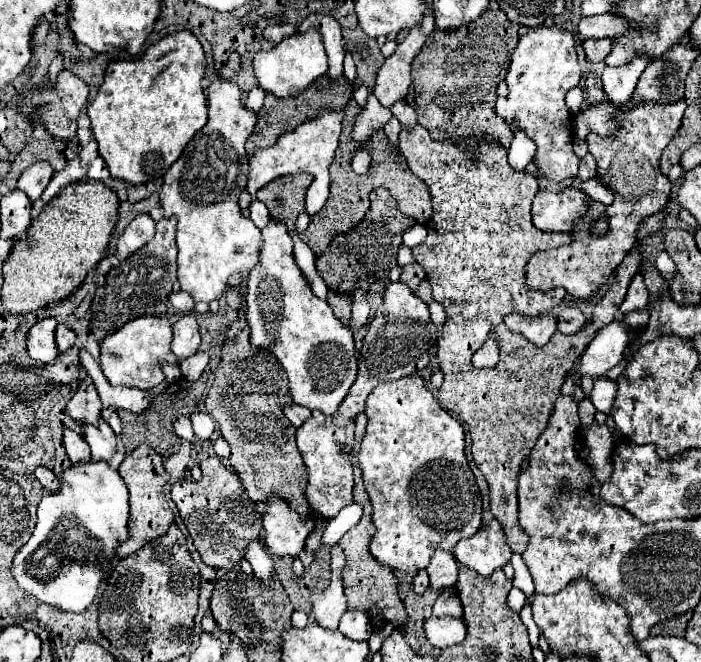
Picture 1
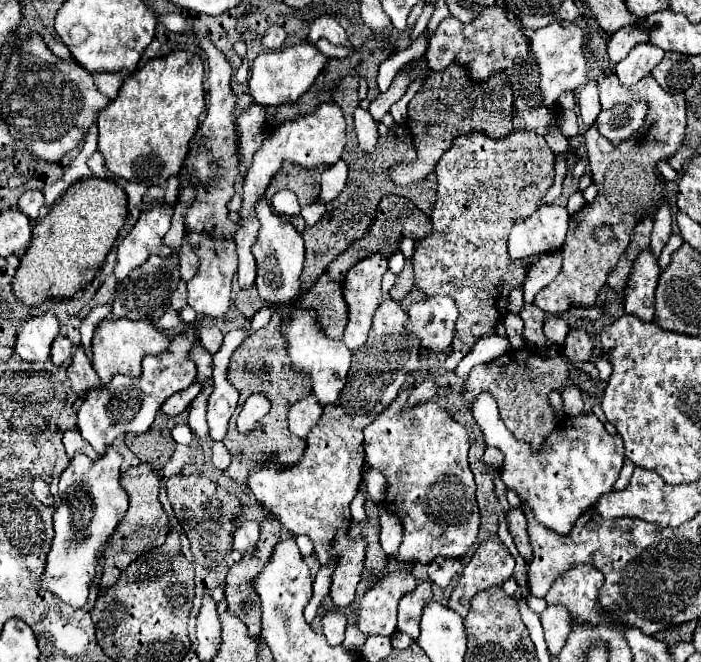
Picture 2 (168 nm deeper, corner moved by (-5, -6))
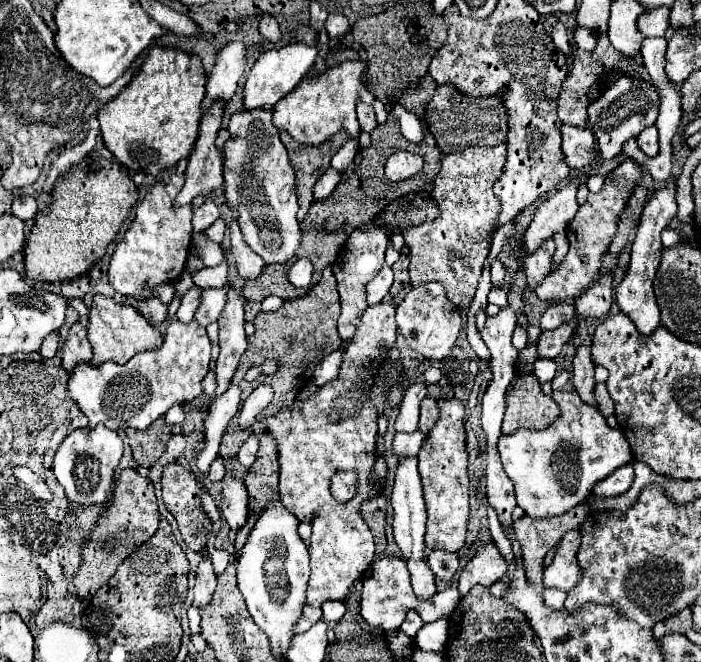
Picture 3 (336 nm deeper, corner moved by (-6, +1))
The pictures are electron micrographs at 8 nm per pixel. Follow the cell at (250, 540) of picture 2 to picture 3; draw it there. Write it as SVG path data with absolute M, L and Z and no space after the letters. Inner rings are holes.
M226 470L226 476L222 480L222 504L220 504L222 518L230 524L232 530L238 530L244 526L248 518L248 496L246 486L242 478L236 476L234 470Z

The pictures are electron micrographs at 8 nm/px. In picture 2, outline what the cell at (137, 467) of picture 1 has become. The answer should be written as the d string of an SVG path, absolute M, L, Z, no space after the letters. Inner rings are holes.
M139 463L137 467L129 467L121 475L121 487L129 495L129 511L103 549L103 559L105 559L103 577L101 577L101 589L103 591L117 581L119 573L131 561L135 561L145 551L165 543L165 537L169 533L169 517L167 517L161 501L159 501L159 475L155 473L155 469L149 463Z

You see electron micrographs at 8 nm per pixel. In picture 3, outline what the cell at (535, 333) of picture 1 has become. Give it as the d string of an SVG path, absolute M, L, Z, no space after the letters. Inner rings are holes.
M558 302L546 308L546 312L540 318L542 330L554 330L574 318L574 306L570 302Z

